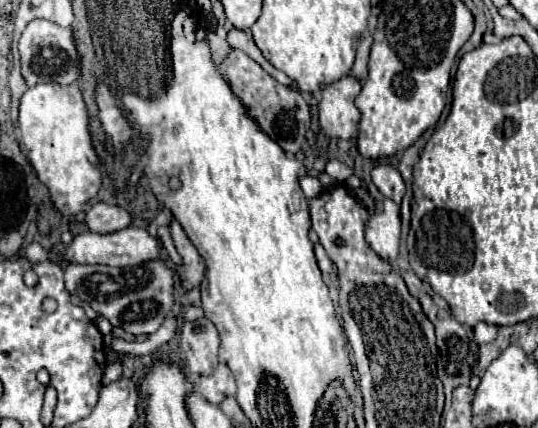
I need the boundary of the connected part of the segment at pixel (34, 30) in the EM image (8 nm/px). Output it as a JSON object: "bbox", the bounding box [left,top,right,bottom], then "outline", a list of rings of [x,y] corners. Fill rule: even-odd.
{"bbox":[19,18,81,86],"outline":[[[41,18],[31,20],[19,38],[19,54],[21,54],[23,78],[29,86],[35,86],[41,82],[59,82],[59,84],[79,82],[81,60],[77,54],[71,28],[63,28],[55,22],[41,20]]]}

